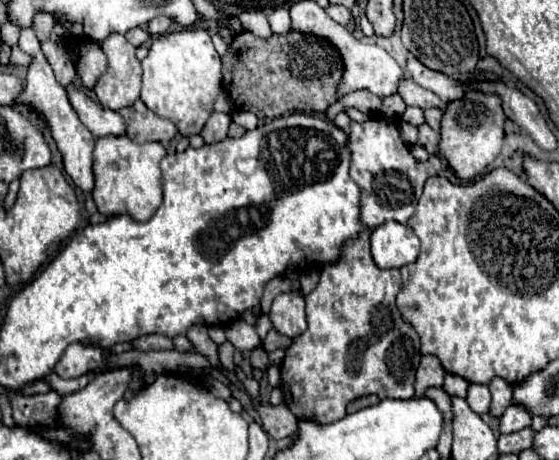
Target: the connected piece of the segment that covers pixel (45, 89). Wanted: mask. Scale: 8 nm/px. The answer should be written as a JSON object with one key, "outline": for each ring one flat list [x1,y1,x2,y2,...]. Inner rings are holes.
{"outline":[[22,29,20,31,20,43,18,47,32,55,34,61,32,65,28,67,28,81,26,81,26,89,16,100,16,104,30,104,44,119,46,119,46,125,56,141,56,147,58,151,62,153,62,161,64,161,64,171,70,175,70,179,74,181,74,185,78,189,82,189,86,195,92,193,94,189,94,171,92,171,92,161,94,161,94,135,86,129,86,125,78,119,78,113,74,111,74,107,70,105,70,99,68,99,68,93,64,87,58,85,58,81,54,79,54,73,52,73,52,67,48,65,46,57,42,55,40,51,40,41,36,37,36,33,32,29]]}

